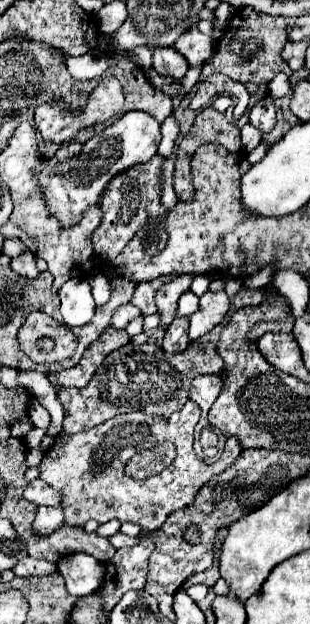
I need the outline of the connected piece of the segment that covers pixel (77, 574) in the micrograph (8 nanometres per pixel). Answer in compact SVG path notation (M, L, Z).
M72 553L62 557L58 563L58 571L66 579L66 589L74 597L84 597L94 593L106 575L104 563L90 557L88 553Z

